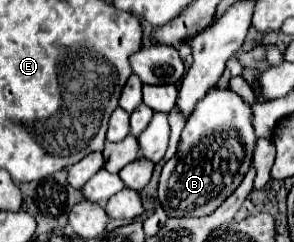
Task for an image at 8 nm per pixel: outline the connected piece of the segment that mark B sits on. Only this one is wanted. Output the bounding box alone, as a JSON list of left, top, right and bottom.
[159,89,255,217]

